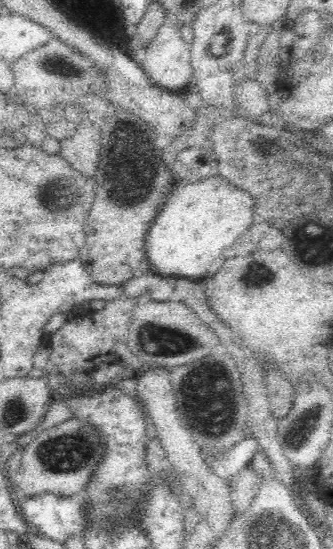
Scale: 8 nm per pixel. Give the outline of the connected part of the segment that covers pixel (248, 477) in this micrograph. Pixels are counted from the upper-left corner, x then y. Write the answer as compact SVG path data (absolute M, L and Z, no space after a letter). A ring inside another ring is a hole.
M247 465L235 477L229 481L231 497L234 503L231 507L235 513L241 514L252 503L252 500L260 493L265 483L263 475L253 471L250 465ZM243 511L243 512L242 512Z

